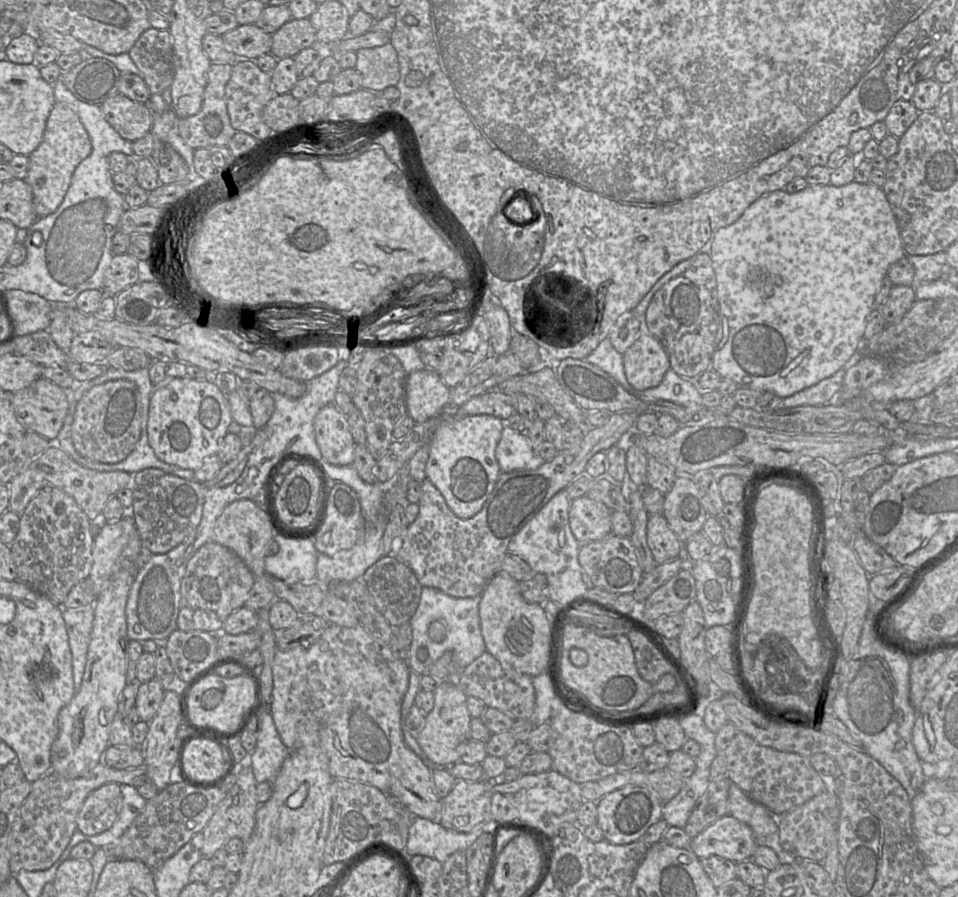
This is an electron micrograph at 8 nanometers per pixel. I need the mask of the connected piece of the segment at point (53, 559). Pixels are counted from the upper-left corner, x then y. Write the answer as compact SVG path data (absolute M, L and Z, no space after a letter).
M47 486L38 491L20 515L19 531L10 545L17 580L62 605L70 590L89 576L93 544L91 521L84 511L70 495Z

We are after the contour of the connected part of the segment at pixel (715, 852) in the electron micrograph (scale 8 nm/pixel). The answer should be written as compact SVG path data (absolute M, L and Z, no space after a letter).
M726 815L692 838L689 849L700 860L720 856L739 863L751 860L757 847L751 828Z

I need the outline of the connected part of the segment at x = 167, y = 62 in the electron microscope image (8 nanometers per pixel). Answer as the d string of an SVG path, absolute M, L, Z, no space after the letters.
M149 28L142 33L128 54L142 73L142 78L151 95L170 88L174 78L174 51L173 39L169 30Z

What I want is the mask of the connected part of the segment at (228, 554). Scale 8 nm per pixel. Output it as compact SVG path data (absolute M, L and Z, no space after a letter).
M209 541L187 564L180 588L177 629L185 632L221 632L227 617L244 606L255 582L255 576L237 555L226 547Z

